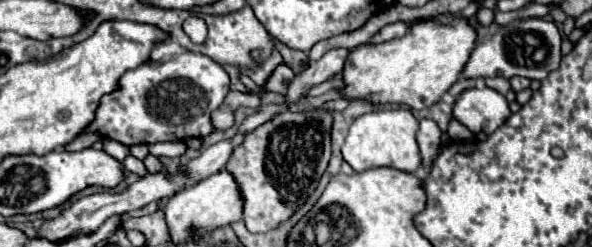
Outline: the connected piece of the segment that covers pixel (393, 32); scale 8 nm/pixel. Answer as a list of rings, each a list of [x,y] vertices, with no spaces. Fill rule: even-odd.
[[[404,22],[384,26],[370,42],[388,42],[388,40],[394,40],[394,38],[402,38],[402,34],[406,34],[406,30],[408,30],[408,26]]]

